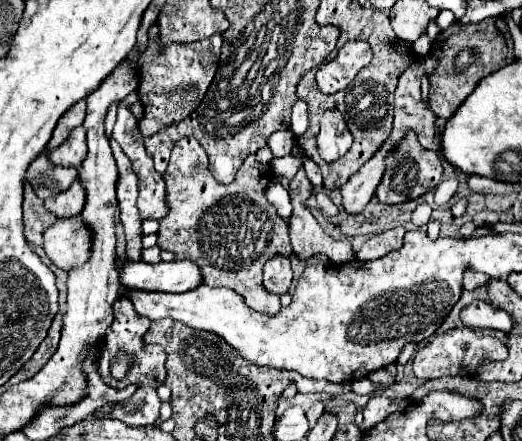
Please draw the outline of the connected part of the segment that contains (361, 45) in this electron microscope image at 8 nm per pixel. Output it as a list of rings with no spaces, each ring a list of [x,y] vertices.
[[[352,40],[346,42],[334,60],[330,60],[328,64],[322,64],[316,72],[316,80],[318,86],[324,94],[334,94],[338,90],[347,88],[354,76],[368,66],[372,60],[372,48],[368,46],[368,42],[362,40]]]

